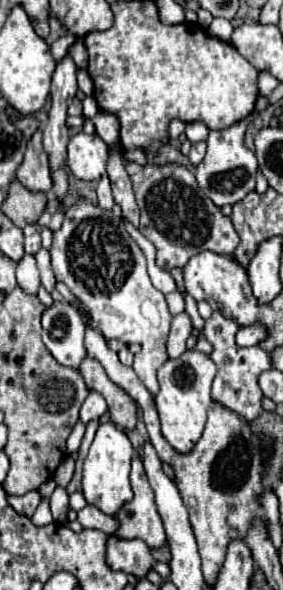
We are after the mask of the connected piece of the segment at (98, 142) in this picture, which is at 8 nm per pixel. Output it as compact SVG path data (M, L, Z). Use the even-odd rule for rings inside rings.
M78 133L68 143L66 163L76 179L96 181L106 173L108 147L98 135Z

